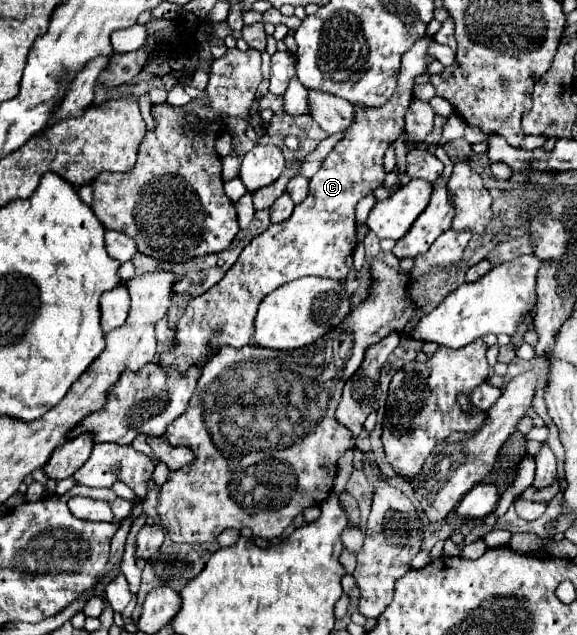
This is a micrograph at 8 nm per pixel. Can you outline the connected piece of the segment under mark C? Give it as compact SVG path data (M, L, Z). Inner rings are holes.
M424 36L420 42L416 42L416 46L412 46L408 54L404 54L398 86L384 106L354 106L352 124L344 132L342 140L338 140L332 152L326 156L322 168L310 178L310 194L302 204L294 208L292 216L286 222L270 224L262 234L254 236L252 242L248 242L242 250L236 264L226 272L226 276L208 292L188 302L182 318L176 324L180 340L176 348L168 348L166 354L160 356L160 364L180 370L188 370L190 366L204 366L204 360L212 356L206 346L212 330L222 330L222 346L246 346L254 334L258 304L266 294L286 282L302 276L338 280L346 278L346 258L356 248L356 204L376 188L382 188L386 174L382 166L384 154L404 128L404 114L414 98L414 80L426 72L428 64L434 60L434 56L428 54L432 42L432 36Z

